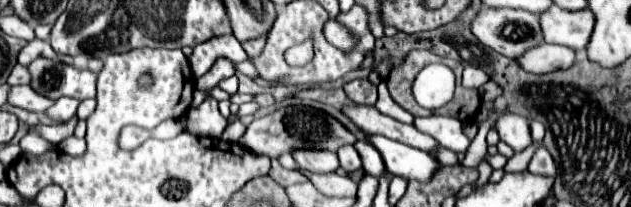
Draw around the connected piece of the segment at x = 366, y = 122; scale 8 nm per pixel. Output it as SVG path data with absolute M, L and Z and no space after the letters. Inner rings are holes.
M355 105L355 107L345 107L343 113L351 117L367 135L385 135L389 139L407 143L411 147L421 147L421 151L427 153L435 153L439 149L439 143L431 135L421 133L419 129L415 129L415 125L395 121L379 113L375 107Z

